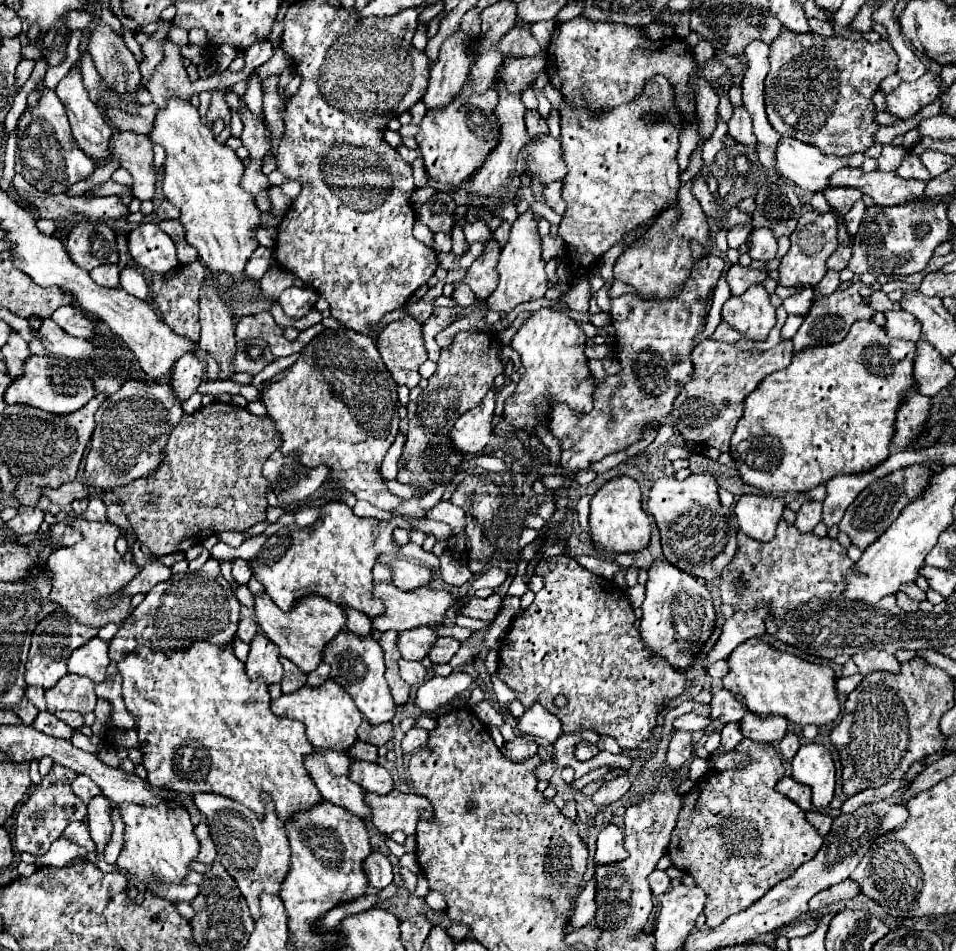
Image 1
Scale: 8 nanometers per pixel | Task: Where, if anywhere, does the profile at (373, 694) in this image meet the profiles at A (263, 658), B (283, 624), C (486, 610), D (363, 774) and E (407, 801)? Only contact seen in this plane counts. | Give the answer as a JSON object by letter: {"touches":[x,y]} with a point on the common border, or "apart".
{"A":"apart","B":{"touches":[331,641]},"C":"apart","D":"apart","E":"apart"}

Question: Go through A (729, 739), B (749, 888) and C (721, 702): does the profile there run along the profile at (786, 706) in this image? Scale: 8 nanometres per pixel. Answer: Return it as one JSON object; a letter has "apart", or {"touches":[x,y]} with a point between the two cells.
{"A":"apart","B":"apart","C":{"touches":[737,697]}}

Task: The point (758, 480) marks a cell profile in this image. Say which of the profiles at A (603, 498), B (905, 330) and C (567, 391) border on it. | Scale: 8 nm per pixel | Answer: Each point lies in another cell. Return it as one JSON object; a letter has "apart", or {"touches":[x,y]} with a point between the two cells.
{"A":"apart","B":{"touches":[897,338]},"C":"apart"}

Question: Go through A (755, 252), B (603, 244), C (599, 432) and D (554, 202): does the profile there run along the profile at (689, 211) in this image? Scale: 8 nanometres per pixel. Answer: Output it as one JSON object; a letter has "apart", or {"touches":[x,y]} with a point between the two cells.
{"A":"apart","B":{"touches":[660,213]},"C":{"touches":[680,287]},"D":"apart"}

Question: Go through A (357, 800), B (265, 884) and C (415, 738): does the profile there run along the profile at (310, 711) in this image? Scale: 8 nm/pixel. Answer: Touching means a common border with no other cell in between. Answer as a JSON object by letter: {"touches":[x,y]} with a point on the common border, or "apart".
{"A":{"touches":[331,749]},"B":"apart","C":"apart"}

